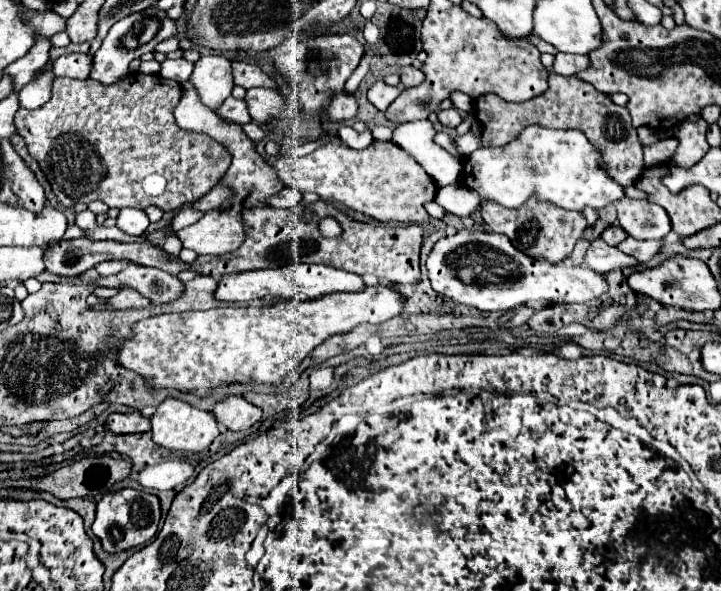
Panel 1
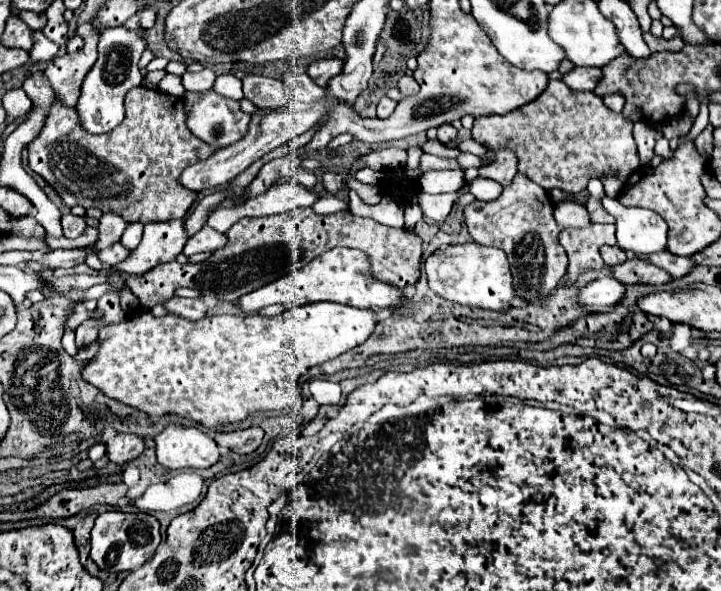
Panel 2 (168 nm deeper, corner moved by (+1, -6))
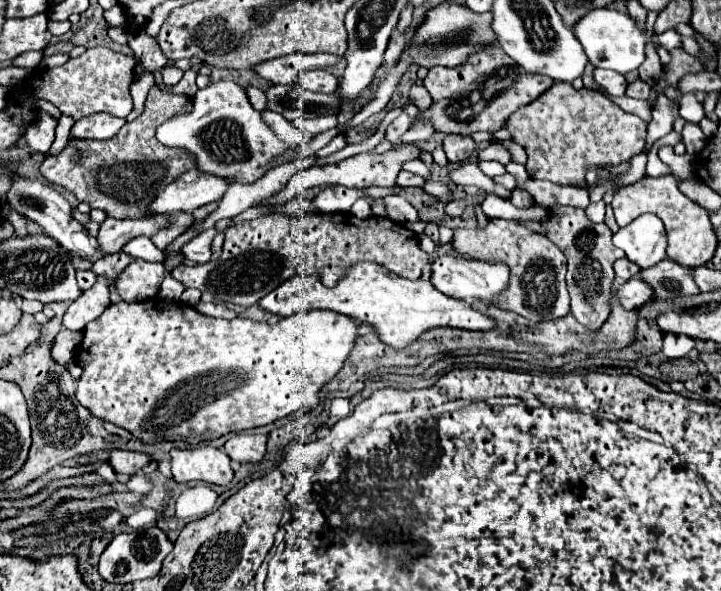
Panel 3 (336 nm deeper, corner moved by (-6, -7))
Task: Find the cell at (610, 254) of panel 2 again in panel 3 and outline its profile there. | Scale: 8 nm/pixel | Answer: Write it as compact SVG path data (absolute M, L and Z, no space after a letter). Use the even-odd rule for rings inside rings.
M620 258L620 260L614 262L614 272L616 272L616 276L618 276L622 282L626 282L626 280L630 280L632 276L636 276L636 274L640 272L640 268L638 268L638 264L630 262L628 258Z

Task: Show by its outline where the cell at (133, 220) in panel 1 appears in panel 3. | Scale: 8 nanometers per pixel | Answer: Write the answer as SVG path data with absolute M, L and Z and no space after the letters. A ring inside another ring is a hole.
M138 236L134 240L130 240L124 248L126 254L130 254L132 258L142 258L142 260L160 260L162 252L152 244L152 240L148 236Z

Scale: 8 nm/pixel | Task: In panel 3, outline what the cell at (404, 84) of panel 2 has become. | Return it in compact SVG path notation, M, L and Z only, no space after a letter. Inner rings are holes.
M416 82L412 88L410 88L410 100L420 108L420 110L426 110L428 106L430 106L430 94L428 94L428 90L420 84L420 82Z

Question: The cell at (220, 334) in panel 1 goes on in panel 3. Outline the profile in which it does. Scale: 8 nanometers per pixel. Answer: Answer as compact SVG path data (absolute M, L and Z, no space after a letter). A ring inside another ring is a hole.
M150 298L144 302L110 304L102 316L84 328L84 340L76 360L84 368L76 398L94 416L110 420L130 430L142 442L188 440L192 444L218 438L228 432L240 432L270 424L298 410L318 406L318 390L334 378L350 356L358 322L332 310L310 310L286 316L276 324L250 318L208 318L182 302L164 302Z

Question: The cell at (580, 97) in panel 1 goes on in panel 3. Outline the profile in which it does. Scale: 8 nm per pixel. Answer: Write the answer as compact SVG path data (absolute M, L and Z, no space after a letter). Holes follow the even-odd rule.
M554 82L554 86L548 88L534 102L516 110L508 118L506 130L512 134L512 140L522 144L522 148L526 150L530 178L548 180L560 186L584 184L586 172L600 172L606 170L606 166L618 166L622 162L628 162L632 156L640 154L646 144L646 122L642 118L624 112L600 90L576 90L568 82Z

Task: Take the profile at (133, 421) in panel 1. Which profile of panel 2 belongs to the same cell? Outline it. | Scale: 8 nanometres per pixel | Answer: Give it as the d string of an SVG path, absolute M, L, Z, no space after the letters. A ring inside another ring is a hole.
M117 433L107 441L107 457L115 465L127 465L133 459L137 459L145 449L143 439L129 433Z

